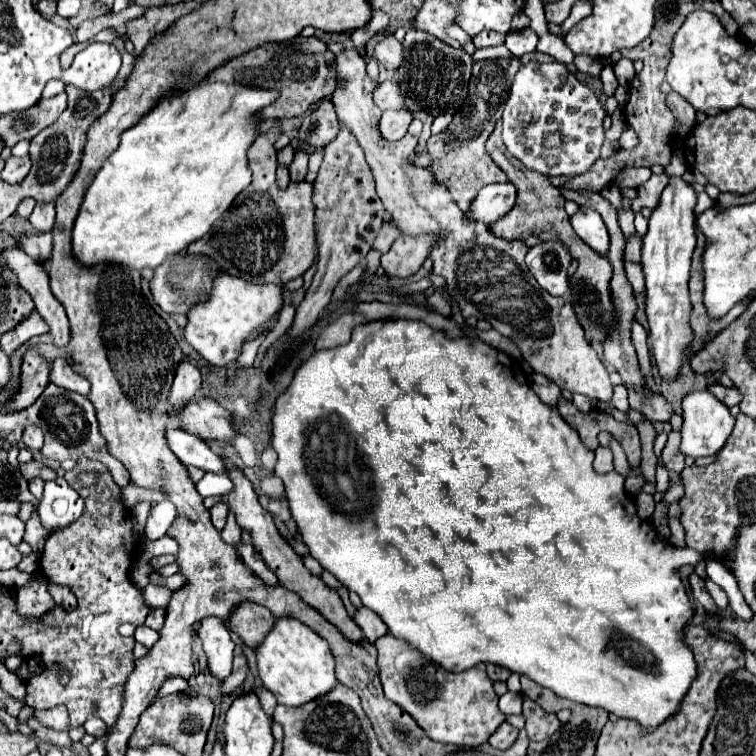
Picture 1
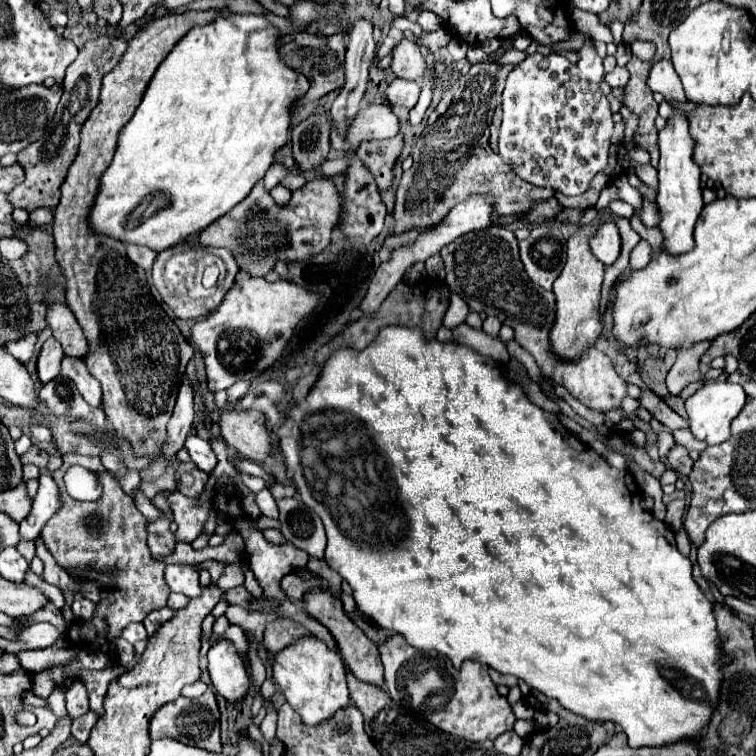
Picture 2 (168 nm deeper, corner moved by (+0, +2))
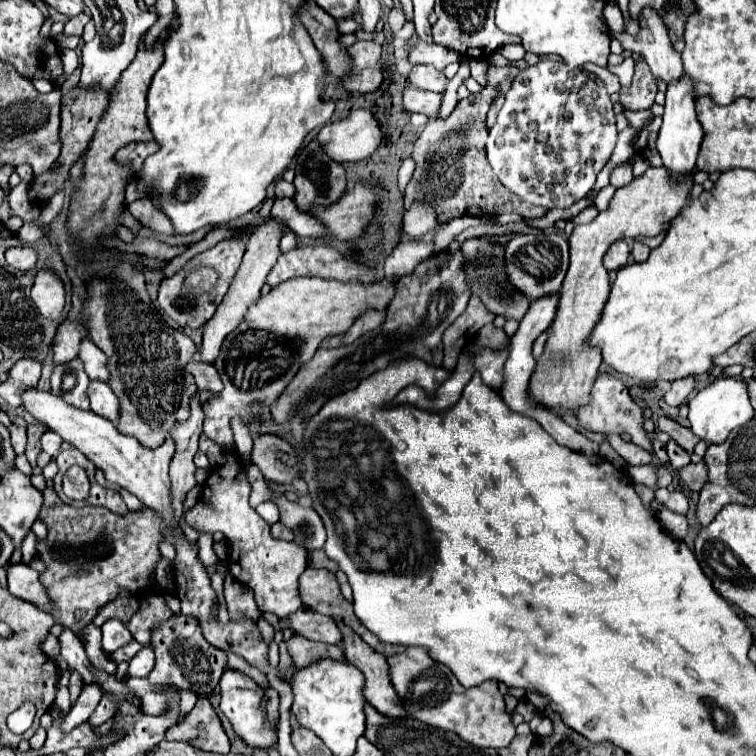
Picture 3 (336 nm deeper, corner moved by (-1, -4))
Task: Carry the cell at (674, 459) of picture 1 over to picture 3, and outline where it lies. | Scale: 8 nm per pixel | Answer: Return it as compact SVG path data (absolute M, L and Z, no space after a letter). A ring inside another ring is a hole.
M689 463L685 467L679 469L679 477L681 481L691 489L691 491L699 491L707 479L707 469L705 463Z

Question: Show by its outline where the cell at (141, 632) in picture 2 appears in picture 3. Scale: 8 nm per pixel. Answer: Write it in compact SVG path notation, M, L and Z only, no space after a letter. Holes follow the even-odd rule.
M107 619L101 631L103 631L103 651L107 655L133 641L133 635L129 633L129 629L123 625L121 619Z

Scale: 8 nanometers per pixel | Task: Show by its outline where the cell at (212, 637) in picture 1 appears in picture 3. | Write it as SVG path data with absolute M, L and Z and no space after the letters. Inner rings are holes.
M227 667L225 673L221 675L219 681L219 689L221 689L221 711L229 717L235 733L249 745L249 747L261 747L267 749L271 745L277 743L277 731L275 727L267 721L267 713L263 713L261 703L265 699L265 691L245 673Z

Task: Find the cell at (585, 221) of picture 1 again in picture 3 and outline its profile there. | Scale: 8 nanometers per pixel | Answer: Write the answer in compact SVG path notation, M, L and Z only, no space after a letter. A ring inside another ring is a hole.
M615 241L603 257L603 265L607 271L621 269L629 259L629 245L625 241Z

